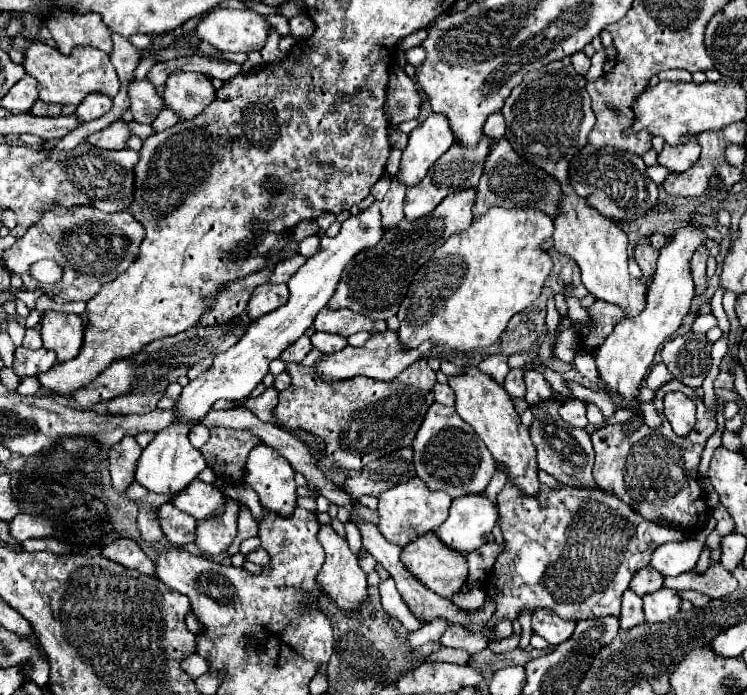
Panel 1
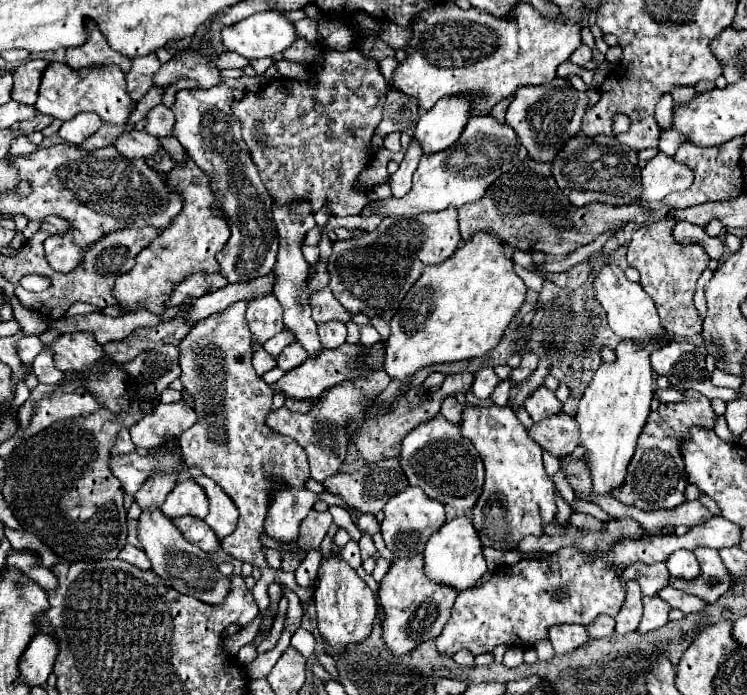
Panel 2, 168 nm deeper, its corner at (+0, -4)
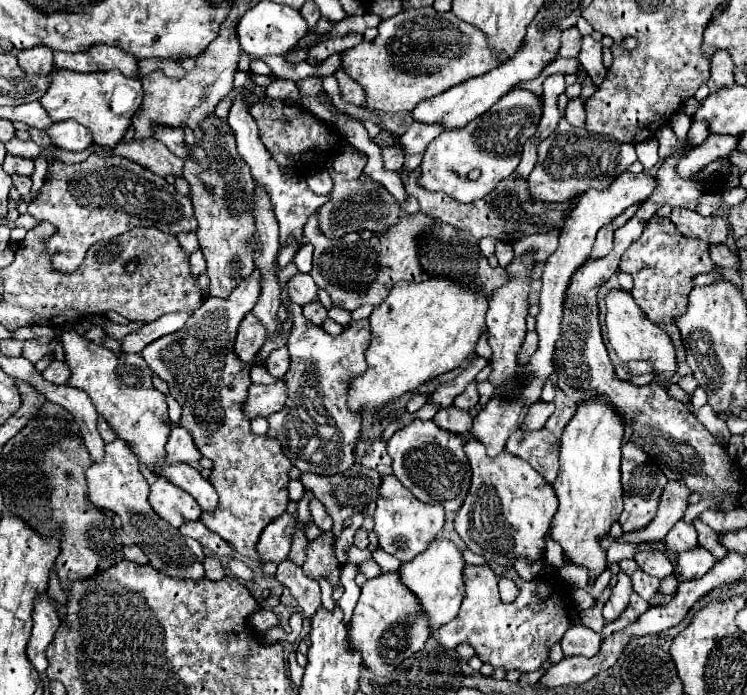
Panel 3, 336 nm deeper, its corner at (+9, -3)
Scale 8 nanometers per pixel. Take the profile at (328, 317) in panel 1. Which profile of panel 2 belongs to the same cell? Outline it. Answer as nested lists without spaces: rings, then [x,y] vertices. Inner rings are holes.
[[[324,287],[324,291],[316,291],[316,295],[312,295],[312,299],[310,299],[310,305],[312,305],[312,319],[316,323],[326,323],[326,321],[332,321],[332,319],[348,323],[350,317],[352,317],[352,313],[348,313],[336,301],[330,287]]]

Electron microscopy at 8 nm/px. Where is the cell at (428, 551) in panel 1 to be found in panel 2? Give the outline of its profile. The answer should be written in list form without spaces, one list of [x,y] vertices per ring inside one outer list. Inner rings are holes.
[[[422,555],[410,559],[396,559],[378,589],[378,605],[382,607],[382,639],[392,655],[408,655],[420,643],[436,639],[450,619],[450,611],[456,599],[456,591],[446,585],[432,583],[424,573]]]

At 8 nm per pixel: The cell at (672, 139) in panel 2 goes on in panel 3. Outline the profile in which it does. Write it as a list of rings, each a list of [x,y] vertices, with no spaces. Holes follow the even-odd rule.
[[[699,120],[699,122],[693,122],[691,124],[691,130],[687,134],[687,142],[691,146],[699,146],[707,136],[709,136],[709,126],[707,126],[707,122]]]

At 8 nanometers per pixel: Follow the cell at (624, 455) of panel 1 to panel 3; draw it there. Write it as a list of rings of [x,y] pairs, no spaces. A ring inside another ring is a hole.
[[[627,442],[623,446],[623,460],[621,460],[621,474],[623,474],[623,500],[625,500],[625,508],[621,512],[619,524],[623,528],[623,532],[633,532],[633,530],[641,530],[645,528],[655,512],[657,512],[657,504],[659,498],[663,494],[665,484],[669,482],[667,476],[663,474],[663,470],[649,458],[649,454],[645,450],[641,450],[641,446],[637,446],[635,442]]]

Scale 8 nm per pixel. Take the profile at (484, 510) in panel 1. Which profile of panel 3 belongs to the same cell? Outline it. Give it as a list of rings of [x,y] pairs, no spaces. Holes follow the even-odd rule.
[[[443,538],[433,540],[425,552],[421,552],[411,562],[401,566],[401,580],[421,600],[421,606],[429,616],[431,630],[437,630],[439,626],[447,624],[459,612],[459,606],[465,598],[465,574],[463,574],[465,566],[467,564],[459,548],[451,540],[443,540]]]

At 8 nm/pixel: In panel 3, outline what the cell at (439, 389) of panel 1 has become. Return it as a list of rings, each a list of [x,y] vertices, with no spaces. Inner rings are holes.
[[[449,406],[449,408],[443,408],[435,414],[433,422],[443,428],[443,430],[449,430],[449,432],[457,432],[457,434],[467,434],[471,430],[471,422],[473,418],[469,416],[469,412],[465,410],[459,410],[455,406]]]

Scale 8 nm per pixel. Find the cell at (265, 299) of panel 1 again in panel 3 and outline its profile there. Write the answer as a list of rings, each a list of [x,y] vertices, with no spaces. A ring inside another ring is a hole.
[[[249,312],[239,324],[235,352],[239,354],[239,358],[243,362],[251,364],[251,360],[255,360],[255,354],[259,352],[259,348],[267,342],[267,336],[269,334],[267,334],[265,324],[253,312]]]

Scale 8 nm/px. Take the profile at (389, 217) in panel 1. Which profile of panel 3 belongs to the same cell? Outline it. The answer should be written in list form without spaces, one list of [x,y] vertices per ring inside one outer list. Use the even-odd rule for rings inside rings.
[[[413,122],[411,128],[401,136],[401,150],[403,154],[421,154],[431,140],[435,140],[439,134],[441,134],[441,126],[427,126],[427,124],[419,124],[419,122]]]

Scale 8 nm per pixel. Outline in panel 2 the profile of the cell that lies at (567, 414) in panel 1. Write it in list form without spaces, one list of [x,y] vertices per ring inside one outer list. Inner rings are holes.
[[[558,413],[554,417],[542,419],[540,423],[534,423],[528,429],[528,435],[556,459],[568,457],[578,447],[576,419],[566,413]]]

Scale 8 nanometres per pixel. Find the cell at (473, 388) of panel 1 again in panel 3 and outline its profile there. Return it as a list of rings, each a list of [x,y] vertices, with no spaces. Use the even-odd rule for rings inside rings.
[[[471,434],[467,436],[465,454],[471,464],[473,482],[471,482],[471,488],[463,506],[459,508],[455,516],[455,530],[463,538],[467,548],[473,550],[475,554],[485,556],[487,562],[497,562],[503,566],[507,566],[517,556],[525,556],[529,560],[541,558],[543,548],[545,548],[545,532],[551,524],[551,518],[557,512],[557,498],[555,498],[553,486],[537,470],[531,470],[529,462],[525,462],[519,456],[513,456],[507,450],[503,450],[495,458],[489,458],[485,452],[485,446]]]

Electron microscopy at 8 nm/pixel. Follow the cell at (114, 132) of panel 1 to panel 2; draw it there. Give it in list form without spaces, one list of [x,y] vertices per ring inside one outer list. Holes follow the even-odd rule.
[[[132,131],[128,135],[120,135],[114,145],[124,157],[132,157],[132,159],[134,157],[150,159],[160,151],[160,141],[148,135],[146,131]]]

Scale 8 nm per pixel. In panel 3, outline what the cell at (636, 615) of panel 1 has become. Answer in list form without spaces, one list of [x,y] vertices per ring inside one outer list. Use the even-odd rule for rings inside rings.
[[[619,572],[619,582],[617,582],[617,586],[611,590],[611,598],[609,598],[607,604],[603,606],[603,618],[605,618],[605,622],[617,620],[617,618],[625,612],[631,594],[633,594],[631,578],[629,578],[627,574]]]

